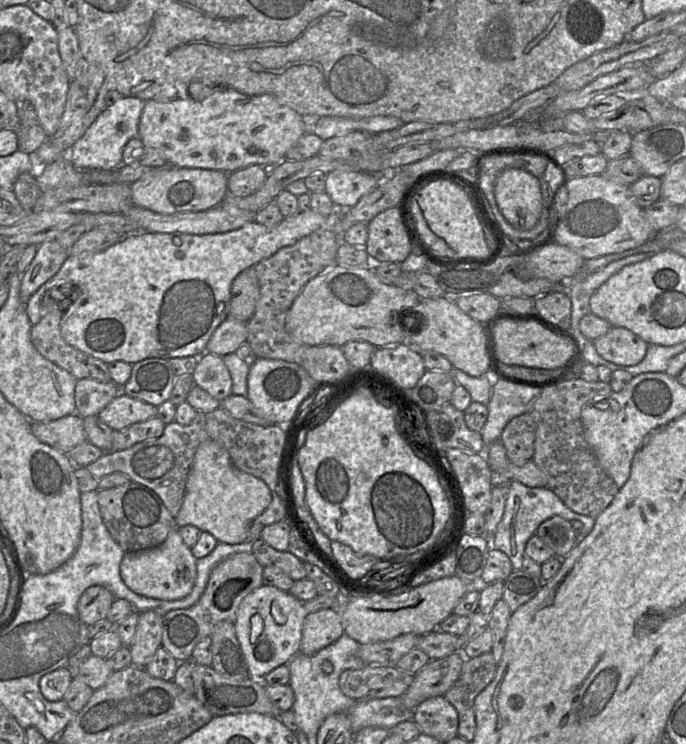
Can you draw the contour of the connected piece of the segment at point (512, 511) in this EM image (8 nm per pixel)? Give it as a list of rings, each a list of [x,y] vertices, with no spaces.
[[[516,480],[508,482],[504,513],[491,537],[491,547],[504,552],[508,556],[512,570],[520,570],[528,539],[535,534],[537,527],[544,520],[554,515],[559,515],[568,521],[576,519],[583,523],[581,533],[577,534],[577,542],[590,533],[595,523],[594,518],[578,514],[568,508],[548,487],[528,487]]]

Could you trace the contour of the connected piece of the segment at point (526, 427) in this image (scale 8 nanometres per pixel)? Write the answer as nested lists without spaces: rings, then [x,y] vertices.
[[[529,412],[512,418],[503,428],[500,441],[509,462],[522,466],[534,453],[535,422]]]

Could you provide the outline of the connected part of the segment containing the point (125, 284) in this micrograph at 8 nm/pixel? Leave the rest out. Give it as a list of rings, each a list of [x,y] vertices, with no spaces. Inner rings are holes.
[[[312,209],[285,217],[275,226],[256,221],[243,227],[214,234],[141,232],[123,236],[114,245],[95,253],[69,254],[59,271],[40,286],[27,300],[26,312],[30,323],[37,324],[42,316],[42,298],[46,292],[60,286],[73,286],[76,295],[64,305],[60,334],[64,341],[106,364],[123,361],[131,365],[146,358],[173,359],[200,357],[214,331],[229,316],[233,280],[245,269],[269,258],[278,250],[292,246],[312,232],[326,228],[334,231],[339,209],[322,215]]]

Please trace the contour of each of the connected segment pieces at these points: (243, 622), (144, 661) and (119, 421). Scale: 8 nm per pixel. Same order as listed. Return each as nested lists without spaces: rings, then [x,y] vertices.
[[[261,585],[242,600],[234,627],[251,680],[261,681],[299,653],[306,616],[302,601],[275,586]]]
[[[152,610],[140,613],[135,635],[129,646],[132,665],[145,668],[156,650],[162,646],[163,616]]]
[[[120,393],[99,413],[99,419],[113,430],[121,430],[132,424],[156,417],[156,406]]]

